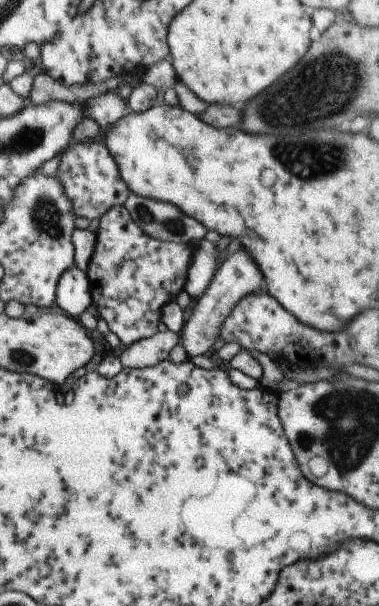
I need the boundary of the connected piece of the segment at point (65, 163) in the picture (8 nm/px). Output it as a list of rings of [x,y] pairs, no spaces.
[[[99,141],[74,143],[67,147],[59,157],[54,175],[63,185],[63,193],[71,203],[75,216],[87,221],[99,219],[110,207],[123,206],[130,192],[123,183],[111,154]]]

